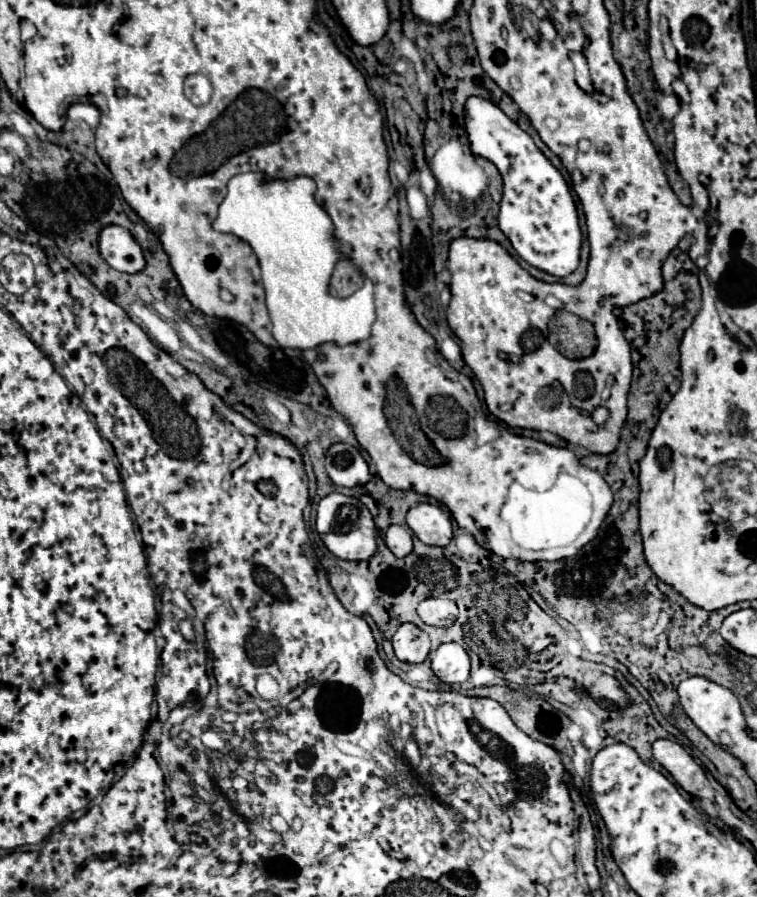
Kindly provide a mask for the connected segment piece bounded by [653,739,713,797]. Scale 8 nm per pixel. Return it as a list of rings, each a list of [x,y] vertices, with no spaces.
[[[659,739],[653,743],[653,757],[671,773],[675,783],[679,783],[687,793],[701,797],[713,791],[709,779],[705,777],[705,771],[681,745],[669,739]]]

